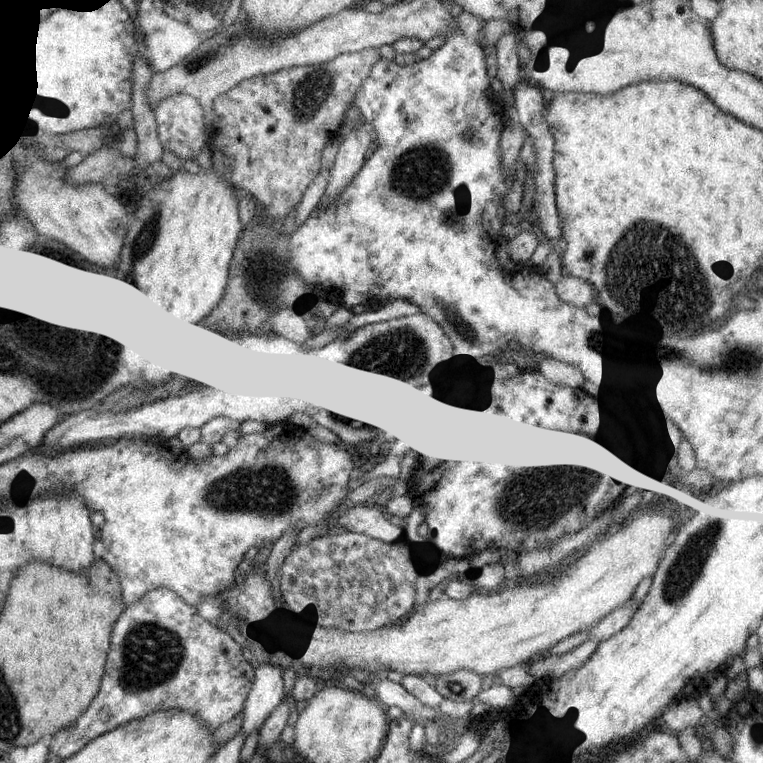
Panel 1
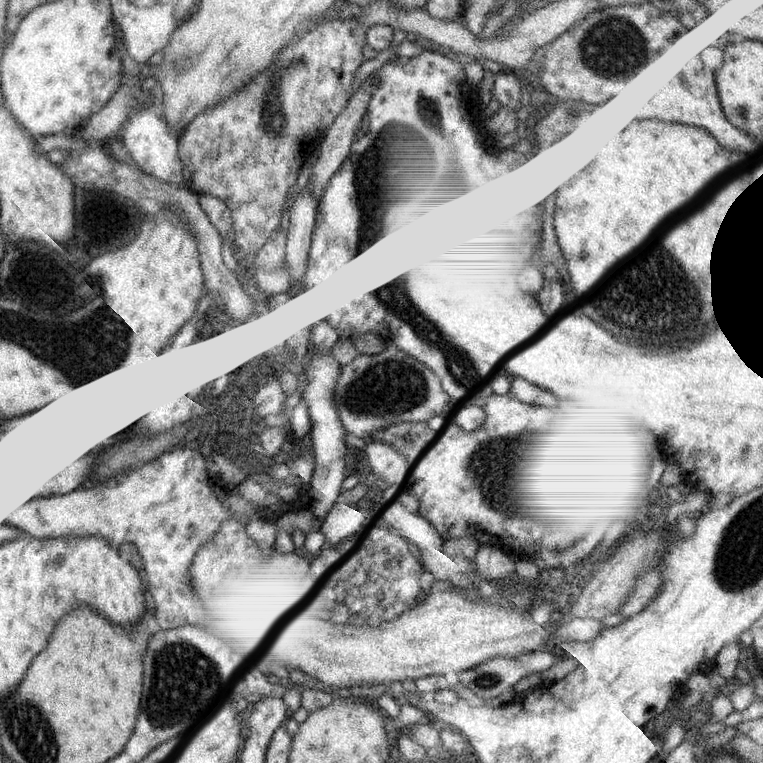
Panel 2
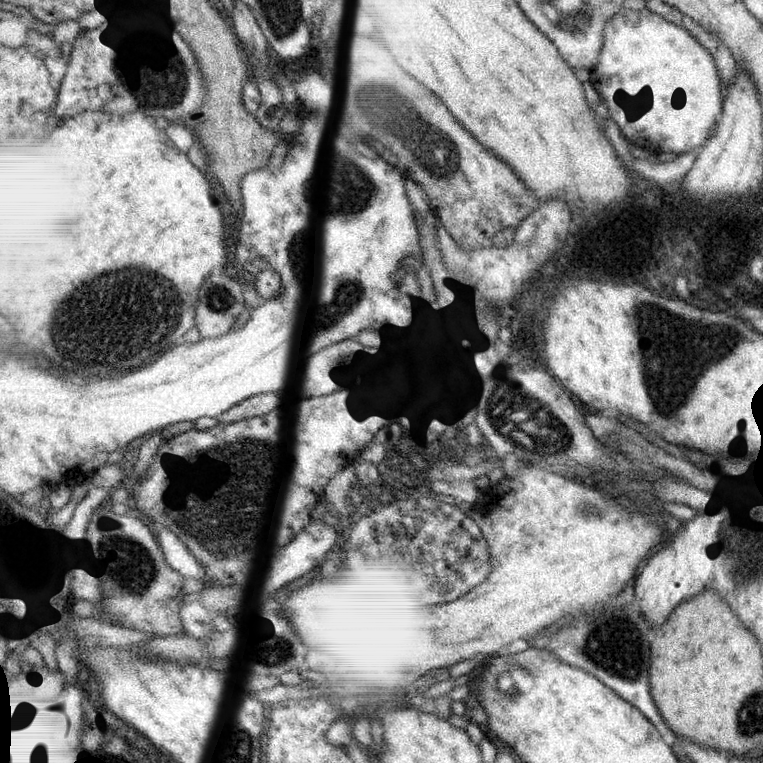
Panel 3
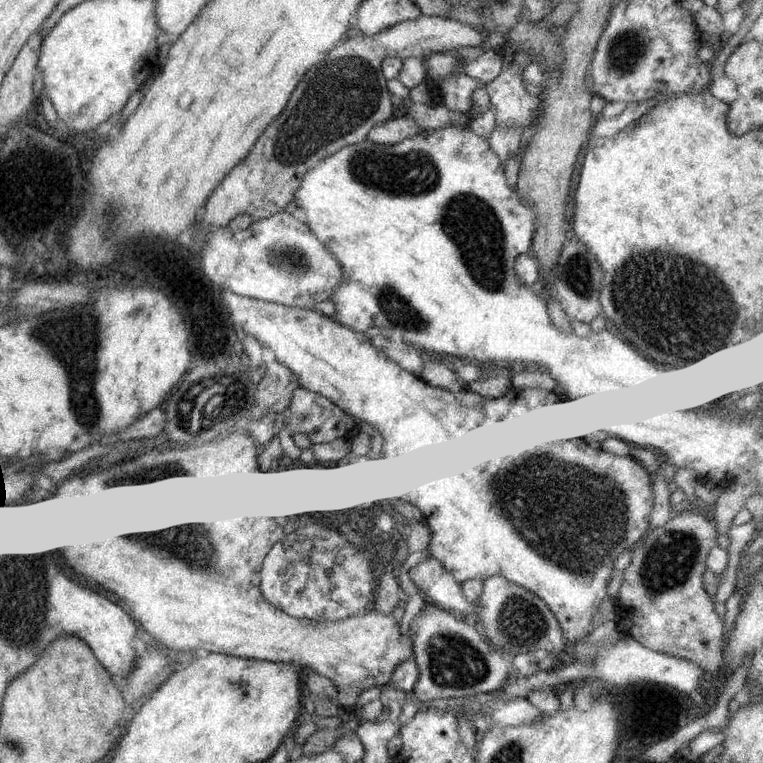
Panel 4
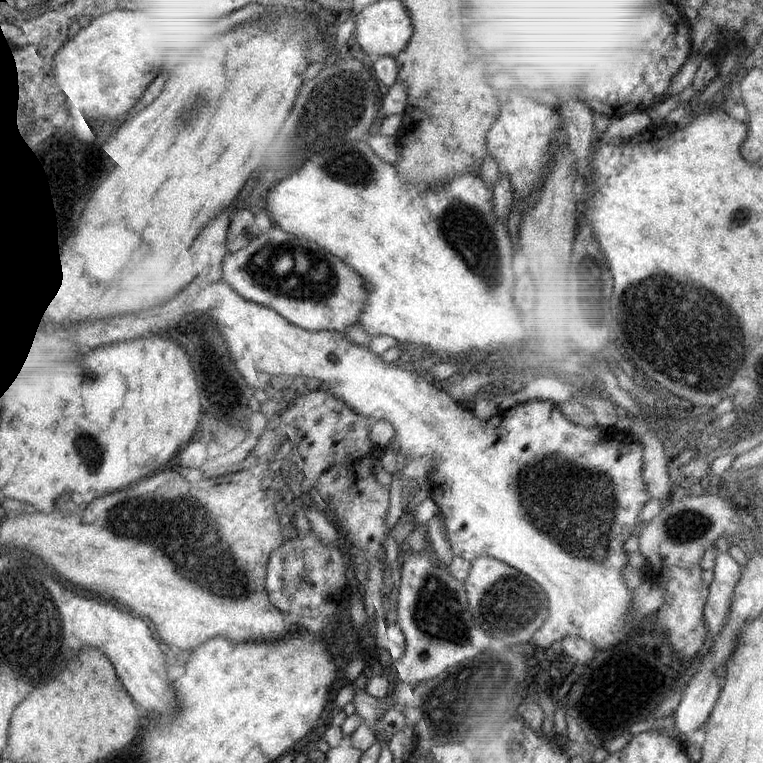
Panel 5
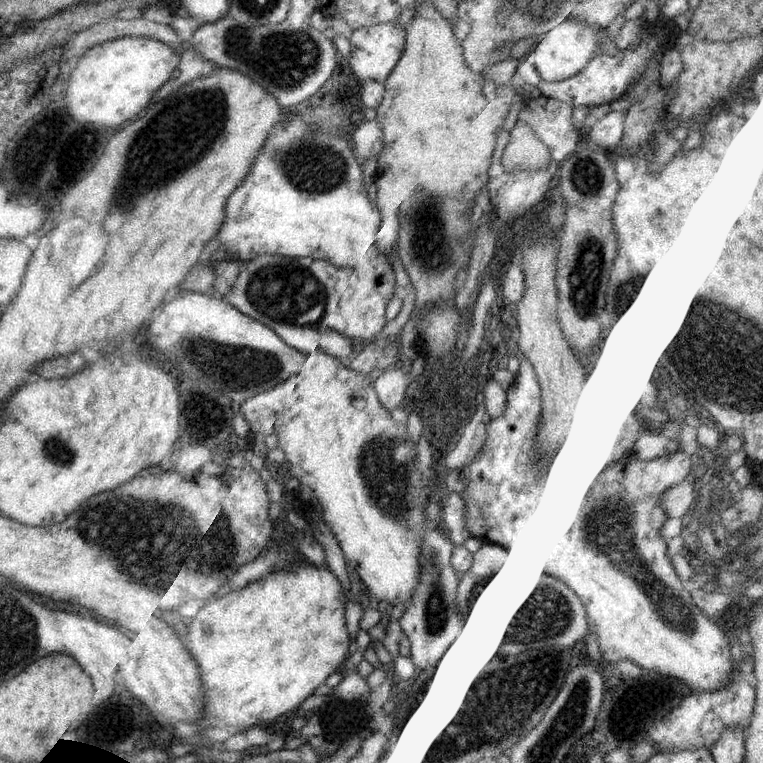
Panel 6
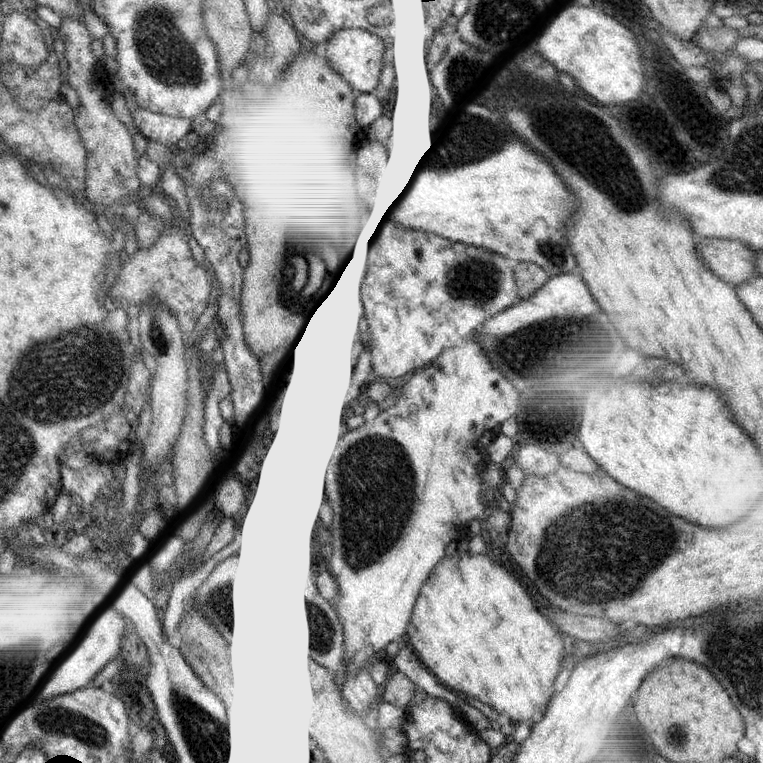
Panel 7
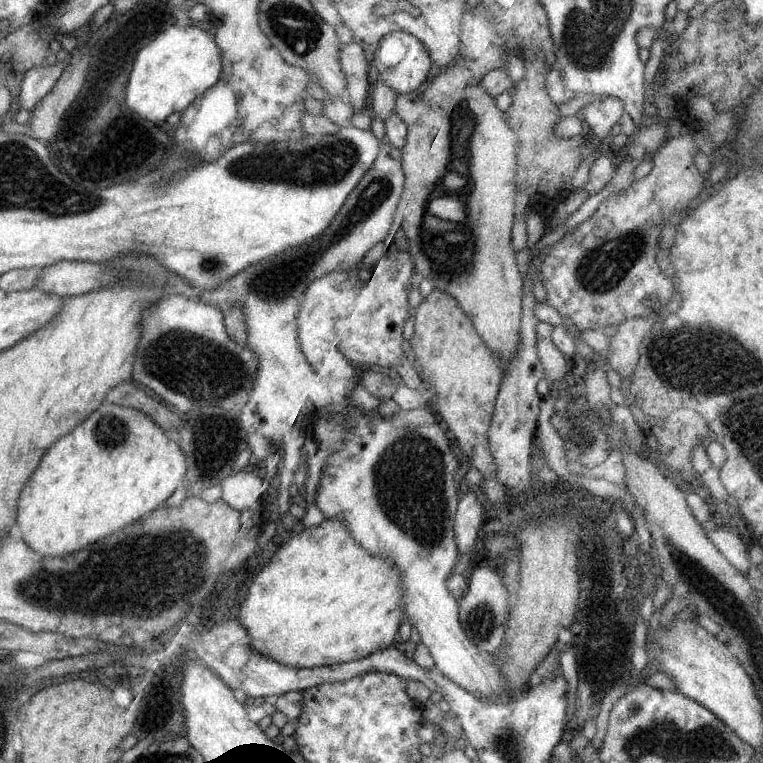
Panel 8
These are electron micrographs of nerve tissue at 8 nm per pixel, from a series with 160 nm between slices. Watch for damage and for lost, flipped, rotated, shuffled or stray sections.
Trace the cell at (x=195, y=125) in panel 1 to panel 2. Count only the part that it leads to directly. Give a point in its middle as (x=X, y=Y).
(x=146, y=138)

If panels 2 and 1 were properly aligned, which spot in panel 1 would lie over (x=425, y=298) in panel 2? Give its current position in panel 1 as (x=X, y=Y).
(x=425, y=268)

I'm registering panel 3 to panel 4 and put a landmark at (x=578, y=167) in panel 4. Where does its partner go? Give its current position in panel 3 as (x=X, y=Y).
(x=202, y=188)

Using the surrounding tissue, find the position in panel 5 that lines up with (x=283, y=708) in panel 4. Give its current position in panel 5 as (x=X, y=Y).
(x=287, y=709)

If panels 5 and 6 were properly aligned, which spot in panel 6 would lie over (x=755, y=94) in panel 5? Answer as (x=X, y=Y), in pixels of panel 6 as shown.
(x=756, y=82)

